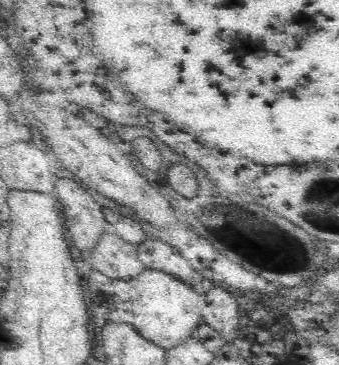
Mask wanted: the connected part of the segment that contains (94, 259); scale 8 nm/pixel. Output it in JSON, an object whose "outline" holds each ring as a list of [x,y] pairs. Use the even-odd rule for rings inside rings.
{"outline":[[[108,230],[101,235],[96,247],[84,259],[84,270],[97,269],[112,280],[135,279],[144,271],[143,263],[138,259],[138,247],[119,238]]]}

